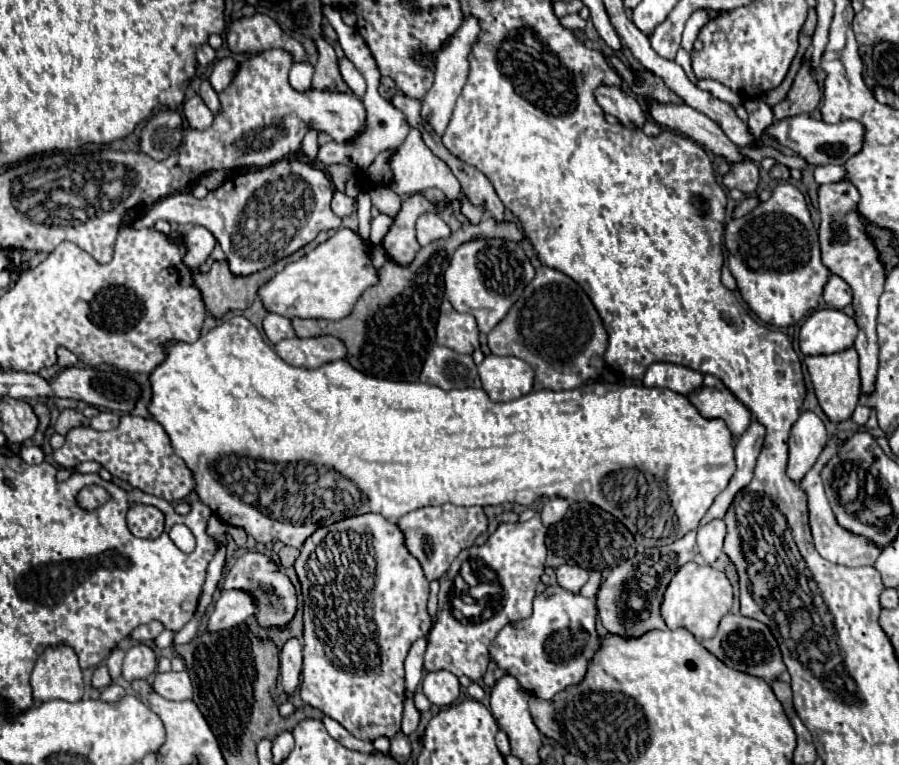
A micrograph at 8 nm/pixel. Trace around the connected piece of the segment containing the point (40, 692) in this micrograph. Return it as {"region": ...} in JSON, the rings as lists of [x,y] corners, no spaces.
{"region":[[[64,643],[44,649],[36,661],[30,683],[36,701],[80,701],[84,693],[84,681],[76,651]]]}

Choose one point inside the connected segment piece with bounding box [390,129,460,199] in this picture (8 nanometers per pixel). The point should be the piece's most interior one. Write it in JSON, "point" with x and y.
{"point":[416,168]}

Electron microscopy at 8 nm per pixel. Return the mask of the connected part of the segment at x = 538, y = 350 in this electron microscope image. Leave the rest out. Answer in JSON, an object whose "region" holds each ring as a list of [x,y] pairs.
{"region":[[[542,265],[508,315],[488,333],[488,347],[494,355],[524,359],[536,373],[534,391],[562,391],[580,387],[600,375],[608,333],[584,289],[568,275]]]}

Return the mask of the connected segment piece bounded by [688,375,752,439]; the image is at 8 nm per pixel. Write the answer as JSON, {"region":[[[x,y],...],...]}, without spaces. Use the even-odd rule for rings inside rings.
{"region":[[[704,375],[702,391],[698,387],[696,391],[688,393],[688,401],[698,409],[702,417],[722,419],[736,439],[748,429],[752,421],[750,411],[714,375]]]}

